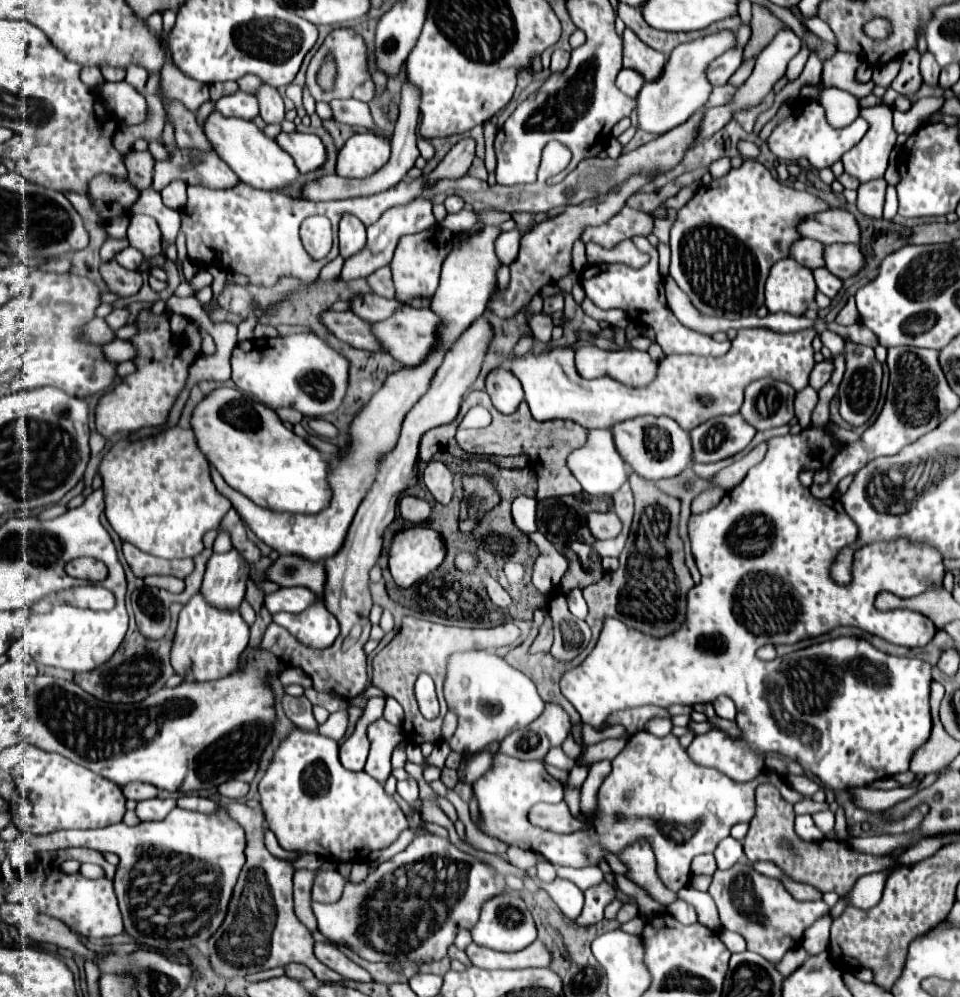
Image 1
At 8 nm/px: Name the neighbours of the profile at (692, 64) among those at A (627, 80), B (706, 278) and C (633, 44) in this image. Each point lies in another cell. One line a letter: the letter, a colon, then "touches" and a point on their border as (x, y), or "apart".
A: touches (639, 90)
B: apart
C: touches (662, 75)

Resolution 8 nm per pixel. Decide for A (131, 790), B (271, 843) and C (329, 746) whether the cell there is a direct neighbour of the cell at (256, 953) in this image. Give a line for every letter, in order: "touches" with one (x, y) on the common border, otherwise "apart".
A: apart
B: touches (270, 852)
C: touches (263, 811)

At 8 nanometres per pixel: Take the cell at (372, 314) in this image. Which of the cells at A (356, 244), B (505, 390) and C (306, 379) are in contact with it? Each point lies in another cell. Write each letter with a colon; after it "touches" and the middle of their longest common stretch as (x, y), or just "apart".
A: apart
B: apart
C: apart

